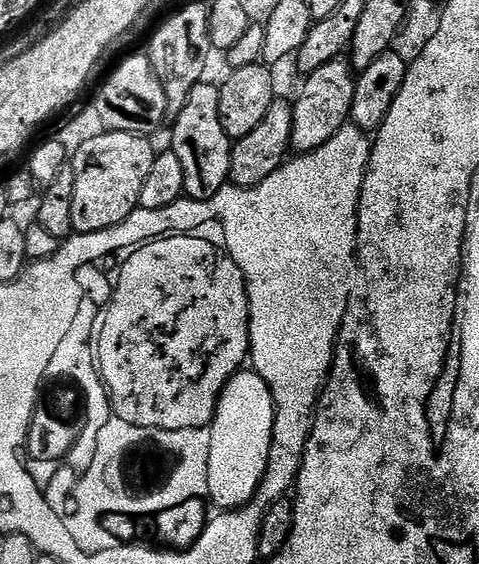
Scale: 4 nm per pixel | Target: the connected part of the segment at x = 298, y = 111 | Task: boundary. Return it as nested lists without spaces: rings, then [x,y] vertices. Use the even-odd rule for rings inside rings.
[[[345,60],[328,62],[307,75],[292,103],[293,123],[289,144],[297,154],[310,154],[315,148],[327,144],[327,140],[331,140],[331,136],[335,136],[335,132],[350,121],[349,113],[356,87],[355,71]]]

